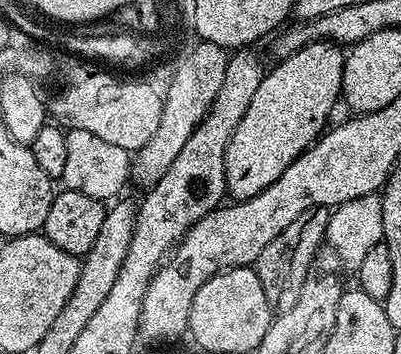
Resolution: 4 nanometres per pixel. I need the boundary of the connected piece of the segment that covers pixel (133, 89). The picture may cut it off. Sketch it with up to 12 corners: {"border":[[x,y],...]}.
{"border":[[86,62],[49,115],[137,153],[163,93]]}

